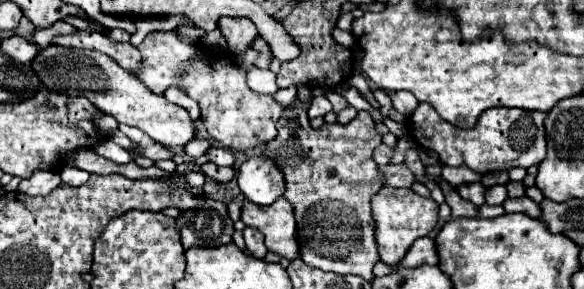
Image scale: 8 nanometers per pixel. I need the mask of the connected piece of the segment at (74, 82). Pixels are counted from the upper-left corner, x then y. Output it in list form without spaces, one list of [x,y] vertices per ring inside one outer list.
[[[56,47],[44,49],[34,61],[34,71],[40,75],[40,81],[54,91],[66,95],[84,95],[90,99],[100,111],[112,115],[118,123],[126,123],[142,129],[154,141],[166,147],[184,147],[194,139],[196,127],[190,119],[188,111],[168,103],[166,97],[152,93],[134,73],[122,69],[114,59],[104,53],[88,51],[88,49],[66,49]]]

